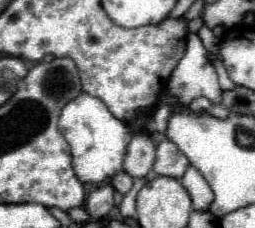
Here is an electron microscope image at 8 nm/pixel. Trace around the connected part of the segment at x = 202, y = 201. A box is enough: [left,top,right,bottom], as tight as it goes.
[180,166,214,210]

